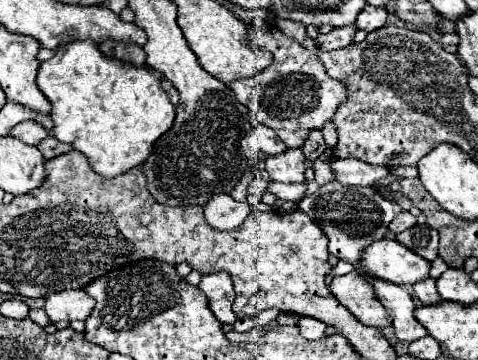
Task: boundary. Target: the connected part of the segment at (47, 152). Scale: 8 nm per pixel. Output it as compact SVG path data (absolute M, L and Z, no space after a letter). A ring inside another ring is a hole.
M48 135L44 141L40 141L38 149L40 149L40 153L44 155L44 159L54 159L54 157L58 157L58 155L62 155L62 153L72 151L70 145L56 141L56 137L52 137L52 135Z

